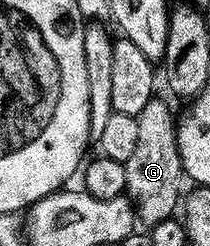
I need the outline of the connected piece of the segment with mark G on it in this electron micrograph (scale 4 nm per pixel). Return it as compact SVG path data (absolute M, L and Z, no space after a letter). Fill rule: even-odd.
M155 97L144 105L144 109L140 109L136 125L140 130L132 157L128 157L126 162L126 195L134 204L137 222L146 223L147 228L152 228L160 221L171 218L177 207L179 210L180 196L183 194L184 172L178 148L176 115L170 112L169 105L161 97Z

